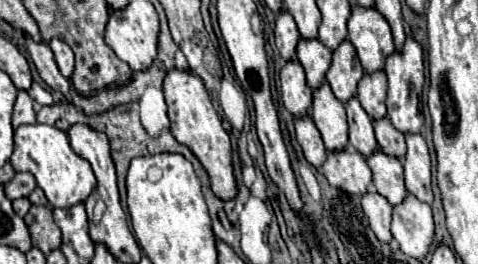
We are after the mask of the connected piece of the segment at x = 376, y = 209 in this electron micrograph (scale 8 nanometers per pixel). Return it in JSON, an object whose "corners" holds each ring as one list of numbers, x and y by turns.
{"corners":[[369,191,365,197,361,197,363,211,369,219,369,225,375,233,375,237,383,243,391,243,391,211,393,207,385,197,381,197,377,191]]}

